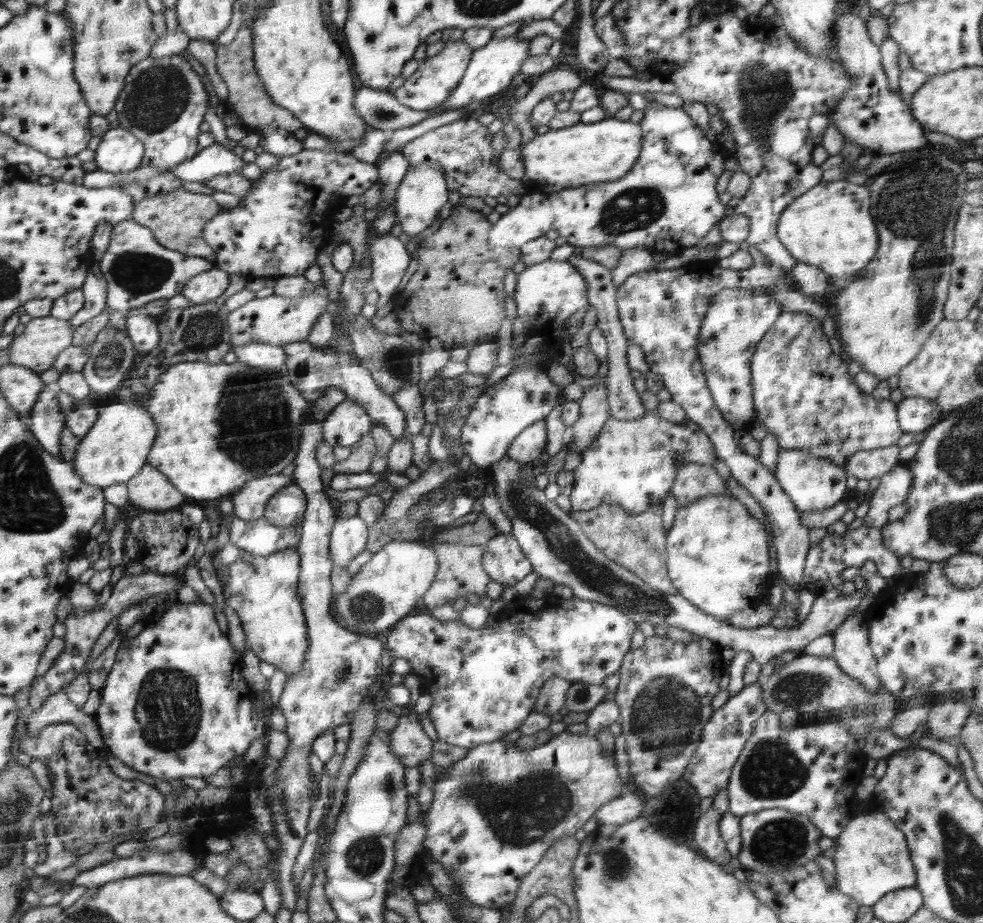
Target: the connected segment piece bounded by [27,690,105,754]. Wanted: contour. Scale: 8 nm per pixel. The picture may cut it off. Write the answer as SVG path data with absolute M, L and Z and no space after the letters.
M64 690L49 696L44 704L30 712L27 719L27 733L32 736L49 724L70 723L86 735L88 742L99 753L105 752L105 744L93 715L87 715L76 704L68 699Z

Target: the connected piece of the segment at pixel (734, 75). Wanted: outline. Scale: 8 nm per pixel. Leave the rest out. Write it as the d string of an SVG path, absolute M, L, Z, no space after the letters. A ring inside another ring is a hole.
M729 12L722 14L722 16L715 15L712 13L706 13L705 18L702 19L700 24L696 27L690 26L686 32L683 32L680 36L673 38L672 41L666 41L664 47L656 53L656 59L652 59L651 66L648 68L650 74L653 76L661 76L678 87L676 94L684 101L688 102L701 102L705 106L707 104L716 104L720 110L720 116L722 120L726 122L726 125L732 128L734 139L736 142L736 160L739 166L739 170L744 171L751 178L751 186L748 190L748 193L742 198L733 198L726 204L727 210L724 213L724 217L733 216L733 214L743 214L750 219L749 224L749 235L745 240L745 246L755 246L767 257L770 264L778 265L782 267L787 274L796 266L797 260L787 251L787 248L782 244L782 241L778 238L777 235L777 222L778 217L781 215L781 212L785 210L786 207L789 207L794 200L798 199L802 194L806 194L810 188L818 186L822 181L822 169L819 166L816 166L812 162L812 153L813 148L815 147L815 142L813 140L812 134L810 134L808 121L814 113L818 114L819 112L828 112L831 113L833 108L836 108L836 105L839 103L841 96L851 87L852 79L850 75L847 75L846 71L843 71L843 66L840 65L837 61L828 59L822 59L822 57L810 57L806 53L806 49L802 49L794 38L789 36L789 32L786 32L786 29L781 27L776 27L769 21L763 21L760 25L749 24L744 21L744 19L738 18Z

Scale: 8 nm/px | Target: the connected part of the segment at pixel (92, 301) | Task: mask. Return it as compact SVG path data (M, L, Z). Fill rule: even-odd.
M94 262L87 272L84 286L80 289L85 296L85 303L82 308L72 316L69 323L73 328L82 326L84 322L92 320L107 308L107 282L103 277L98 262Z

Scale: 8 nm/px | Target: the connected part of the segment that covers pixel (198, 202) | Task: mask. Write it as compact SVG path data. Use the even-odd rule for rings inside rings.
M183 188L168 194L158 194L140 201L134 207L131 218L142 226L150 228L153 237L166 248L177 250L190 256L205 257L215 262L215 252L204 237L206 223L223 209L211 196L187 192Z

